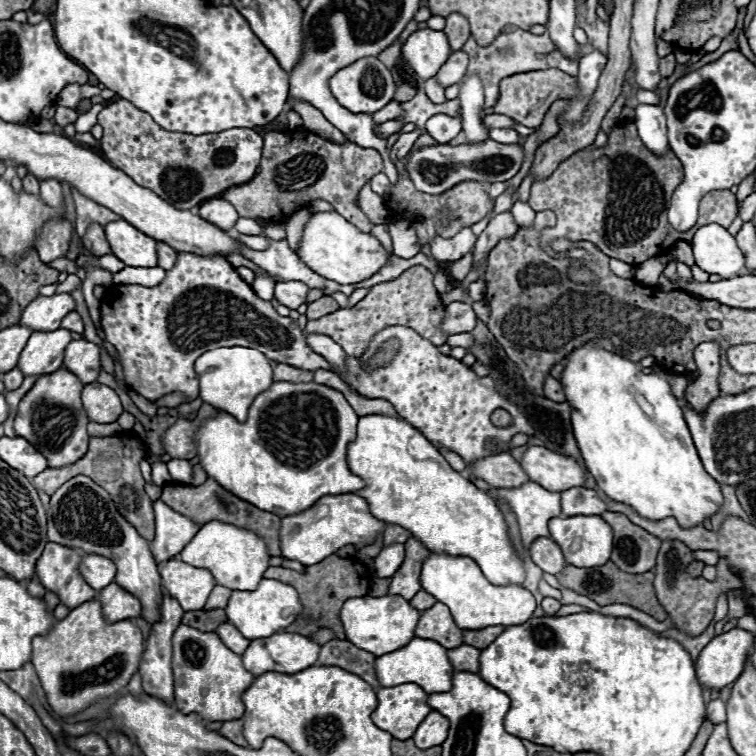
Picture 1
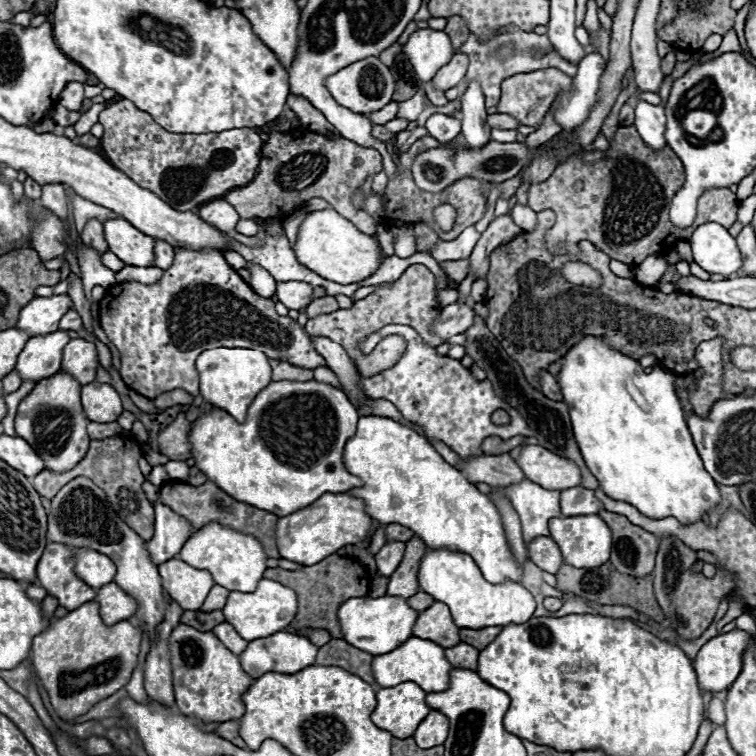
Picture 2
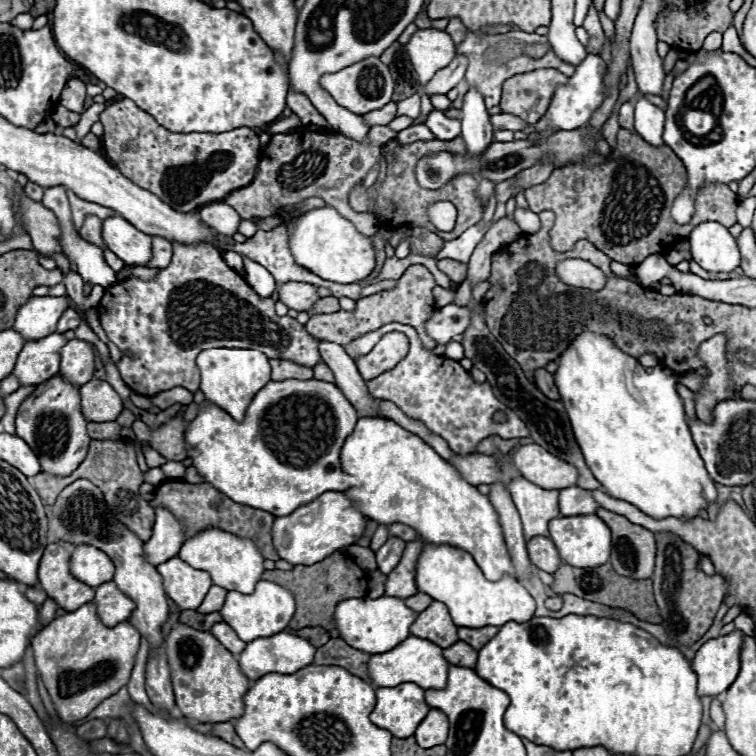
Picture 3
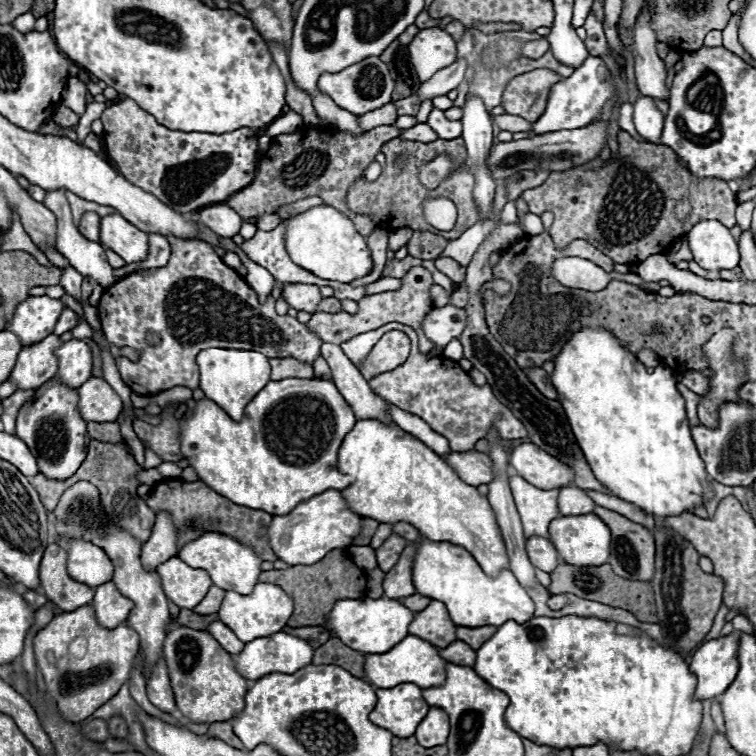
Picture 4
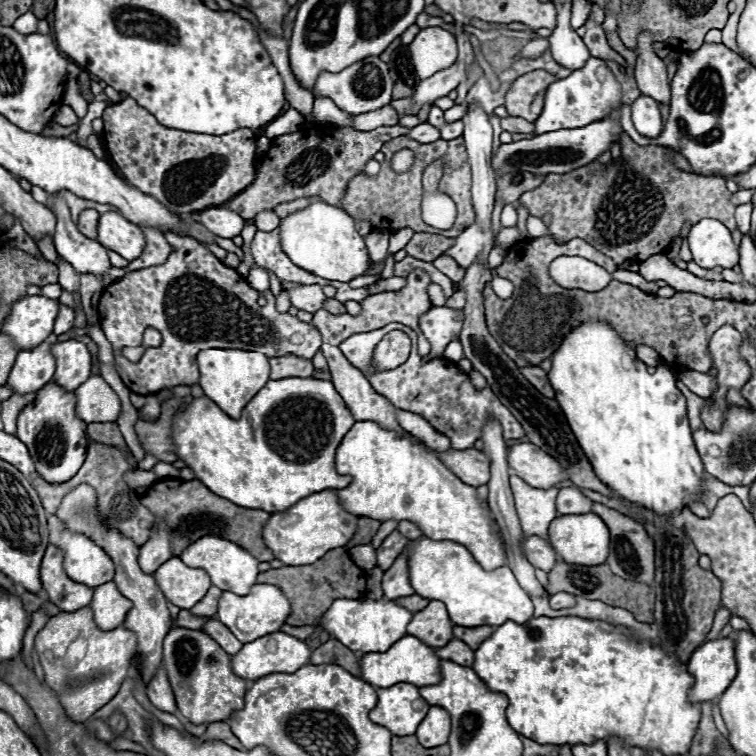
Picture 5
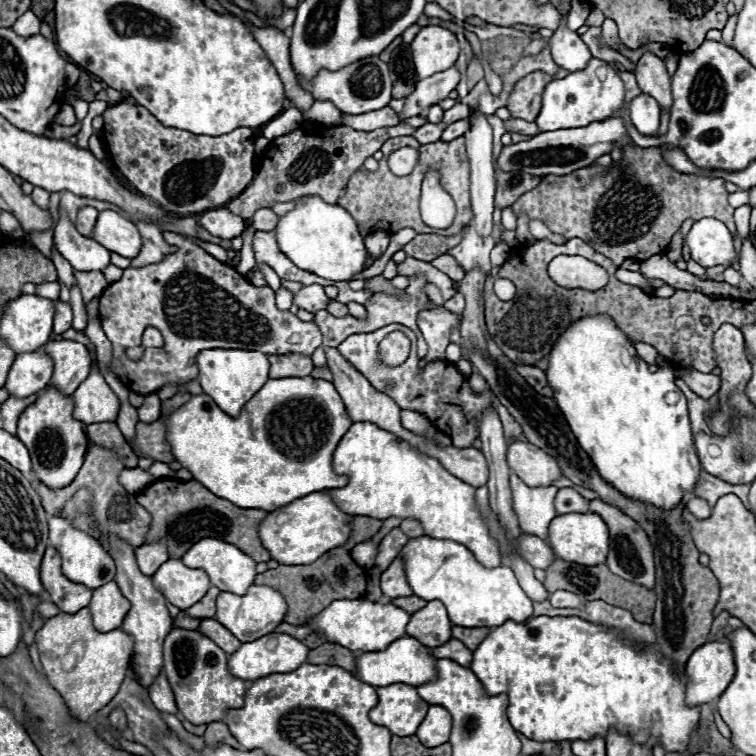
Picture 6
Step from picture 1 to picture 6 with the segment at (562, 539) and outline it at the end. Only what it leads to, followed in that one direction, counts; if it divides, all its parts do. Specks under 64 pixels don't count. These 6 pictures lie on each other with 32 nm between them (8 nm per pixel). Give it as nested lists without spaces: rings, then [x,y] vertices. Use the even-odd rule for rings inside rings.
[[[586,512],[586,514],[558,514],[550,522],[550,534],[548,544],[556,552],[558,558],[576,562],[576,564],[602,564],[608,556],[608,526],[598,514]]]

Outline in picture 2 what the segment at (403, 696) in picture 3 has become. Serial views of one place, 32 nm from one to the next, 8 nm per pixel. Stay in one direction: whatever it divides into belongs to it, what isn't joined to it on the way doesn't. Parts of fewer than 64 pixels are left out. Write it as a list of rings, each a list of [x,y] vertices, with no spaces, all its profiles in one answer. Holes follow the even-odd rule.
[[[414,682],[380,688],[376,696],[378,706],[372,712],[372,722],[378,728],[388,730],[394,738],[410,738],[432,710],[426,704],[426,692]]]

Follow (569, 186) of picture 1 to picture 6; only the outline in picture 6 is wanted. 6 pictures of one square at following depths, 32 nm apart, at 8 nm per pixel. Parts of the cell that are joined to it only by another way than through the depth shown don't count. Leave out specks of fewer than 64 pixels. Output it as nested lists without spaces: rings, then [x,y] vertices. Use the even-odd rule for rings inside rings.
[[[628,142],[622,148],[622,160],[608,168],[590,164],[566,176],[544,176],[530,192],[522,194],[512,210],[524,210],[528,218],[548,224],[566,240],[582,238],[596,252],[608,256],[616,266],[626,258],[638,262],[666,252],[670,238],[680,230],[686,218],[716,218],[736,232],[734,208],[728,204],[728,192],[722,178],[704,178],[674,170],[662,156],[660,148],[640,148]]]

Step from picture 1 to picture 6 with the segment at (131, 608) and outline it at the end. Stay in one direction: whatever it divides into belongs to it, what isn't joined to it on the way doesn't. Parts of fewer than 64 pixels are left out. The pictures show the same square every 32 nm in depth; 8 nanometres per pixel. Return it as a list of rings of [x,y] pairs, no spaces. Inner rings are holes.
[[[108,582],[100,588],[94,588],[88,608],[92,612],[94,626],[100,632],[110,632],[124,622],[124,616],[130,610],[130,602],[120,594],[116,582]]]

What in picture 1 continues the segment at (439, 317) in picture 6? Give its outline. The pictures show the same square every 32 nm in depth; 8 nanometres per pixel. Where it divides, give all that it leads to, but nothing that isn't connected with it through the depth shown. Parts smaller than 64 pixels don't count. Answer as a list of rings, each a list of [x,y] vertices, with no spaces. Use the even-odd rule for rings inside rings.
[[[452,302],[446,306],[446,318],[444,318],[444,324],[440,324],[440,328],[444,328],[444,332],[448,332],[450,336],[450,334],[460,334],[460,332],[472,332],[476,322],[478,318],[470,304]]]

